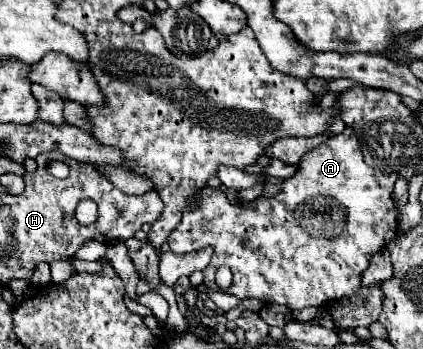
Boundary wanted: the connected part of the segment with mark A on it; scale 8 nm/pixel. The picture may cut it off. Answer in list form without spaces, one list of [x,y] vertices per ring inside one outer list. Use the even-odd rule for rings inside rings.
[[[346,126],[342,134],[334,134],[324,144],[310,150],[300,160],[298,172],[290,180],[282,182],[282,190],[276,196],[260,196],[252,202],[232,204],[218,188],[206,186],[196,192],[194,204],[186,206],[182,222],[172,230],[168,246],[174,250],[174,254],[200,250],[202,244],[214,248],[212,260],[204,270],[204,284],[210,286],[210,290],[220,290],[214,282],[214,274],[220,266],[228,266],[234,278],[232,286],[228,286],[224,292],[240,300],[262,300],[264,296],[268,302],[284,304],[290,310],[322,306],[328,300],[340,300],[342,296],[358,294],[362,286],[362,274],[368,268],[372,254],[384,250],[396,236],[398,210],[392,200],[396,178],[398,174],[378,172],[364,162],[358,138],[354,130]]]

